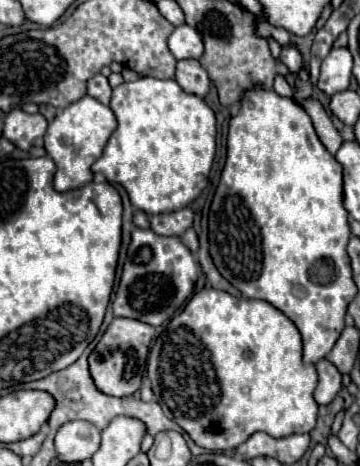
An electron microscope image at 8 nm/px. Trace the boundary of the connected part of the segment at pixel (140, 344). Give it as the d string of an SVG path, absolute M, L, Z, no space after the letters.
M123 317L113 319L113 323L107 327L105 335L97 343L95 351L89 355L91 377L103 393L113 395L113 397L125 397L125 395L133 395L135 391L139 391L153 333L155 329L141 321L123 319Z

